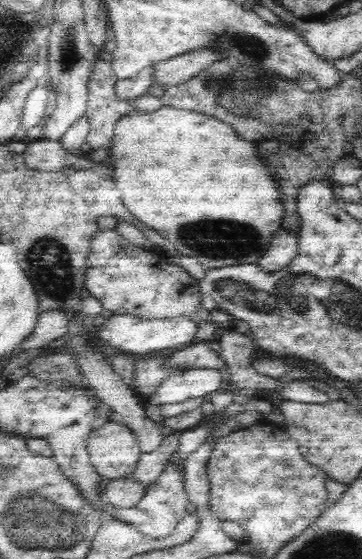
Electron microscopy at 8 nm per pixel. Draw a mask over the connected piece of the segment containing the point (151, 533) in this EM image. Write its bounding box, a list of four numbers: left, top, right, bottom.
[99,464,189,539]

